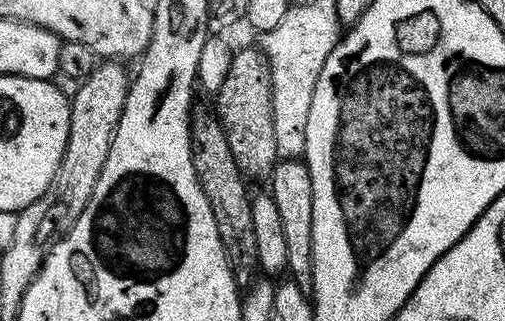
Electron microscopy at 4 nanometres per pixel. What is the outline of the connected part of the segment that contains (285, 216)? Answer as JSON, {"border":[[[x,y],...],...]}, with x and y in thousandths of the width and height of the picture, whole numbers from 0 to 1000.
{"border":[[[558,489],[543,511],[531,561],[531,604],[547,626],[547,654],[554,660],[554,692],[562,710],[566,773],[570,773],[572,866],[594,900],[608,913],[620,910],[618,863],[618,551],[604,505],[590,489]]]}

